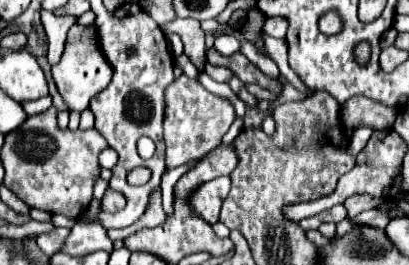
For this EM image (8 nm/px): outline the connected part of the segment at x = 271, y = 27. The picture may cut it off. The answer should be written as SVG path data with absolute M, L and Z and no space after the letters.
M267 18L261 30L274 38L285 39L287 20L285 20L285 18Z

